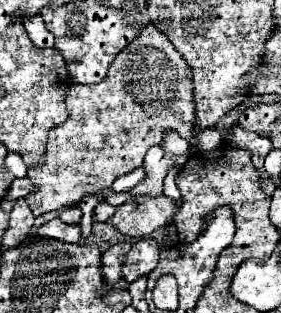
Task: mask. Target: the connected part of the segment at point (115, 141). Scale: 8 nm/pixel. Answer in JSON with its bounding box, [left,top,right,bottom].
[27,25,221,217]

